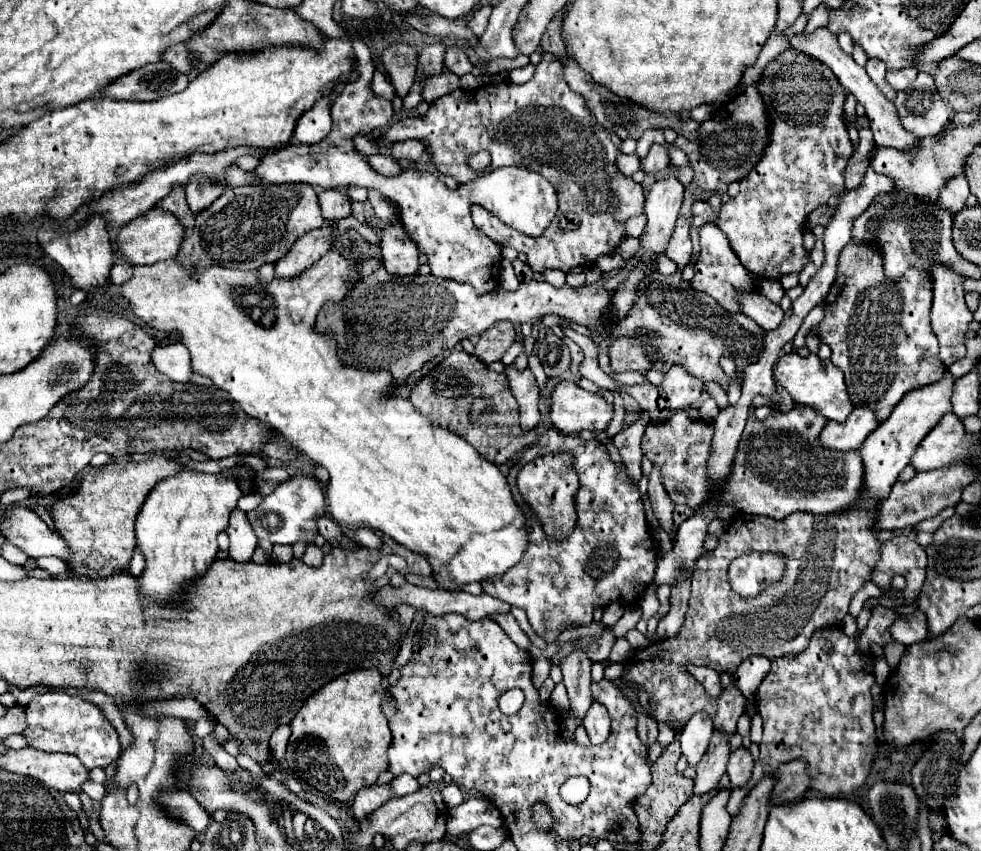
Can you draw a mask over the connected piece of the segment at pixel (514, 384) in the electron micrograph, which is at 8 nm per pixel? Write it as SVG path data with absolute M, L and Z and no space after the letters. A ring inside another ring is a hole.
M509 366L505 370L509 384L513 388L513 394L519 402L519 414L521 414L521 430L529 432L533 430L539 420L541 420L541 410L539 410L539 388L535 382L533 372L527 368L523 372L515 370L513 366Z

